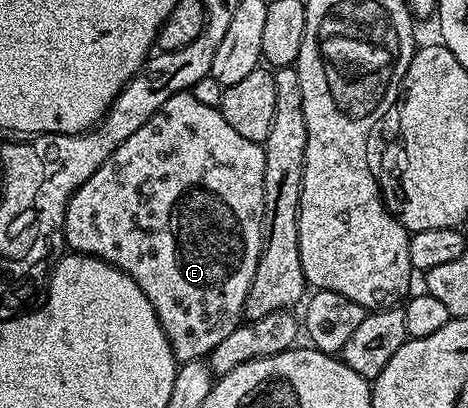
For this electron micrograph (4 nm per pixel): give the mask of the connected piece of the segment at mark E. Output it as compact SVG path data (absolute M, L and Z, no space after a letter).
M188 91L167 98L167 102L163 102L161 109L150 120L143 122L143 126L139 126L139 130L135 130L135 134L131 134L131 138L127 138L127 142L123 142L119 146L119 150L115 150L115 154L111 154L111 158L107 158L107 162L103 162L99 166L99 170L95 170L95 174L91 174L91 178L87 178L87 182L83 182L83 186L79 186L73 191L73 196L65 207L63 240L66 245L70 244L73 252L82 252L85 256L98 256L99 259L114 264L116 268L125 272L137 283L139 290L143 290L143 294L147 294L151 306L155 306L155 314L167 334L173 356L177 361L184 362L205 360L209 353L215 350L215 346L219 346L219 342L223 342L223 338L227 338L227 334L231 334L231 330L235 330L243 323L247 294L251 290L251 282L255 278L257 263L261 260L261 238L264 223L264 147L243 138L243 134L238 134L227 123L227 118L223 118L220 108L203 106L203 102L199 102L199 98L195 98L192 91Z

